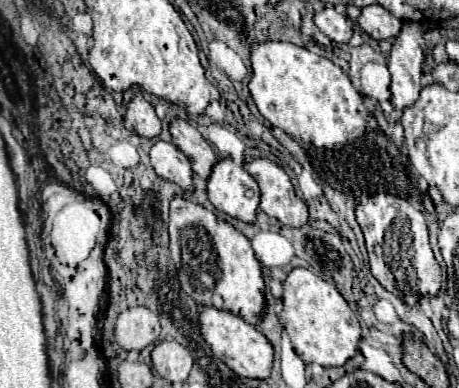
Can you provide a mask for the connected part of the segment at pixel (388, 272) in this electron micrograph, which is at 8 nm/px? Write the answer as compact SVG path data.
M374 195L368 203L356 207L356 219L366 239L370 271L378 283L400 297L404 305L418 305L420 297L436 297L442 289L442 271L430 247L428 223L422 211L396 195Z

